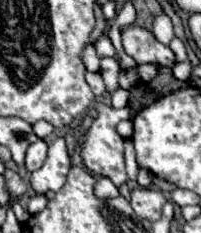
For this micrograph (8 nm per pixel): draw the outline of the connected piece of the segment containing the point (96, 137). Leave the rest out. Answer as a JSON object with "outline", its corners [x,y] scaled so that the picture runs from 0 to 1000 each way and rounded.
{"outline":[[[483,438],[483,506],[463,515],[453,549],[433,558],[433,592],[413,609],[413,704],[433,712],[443,738],[483,747],[483,755],[522,755],[542,764],[572,798],[602,798],[632,781],[632,738],[622,738],[622,704],[612,704],[612,592],[582,575],[572,541],[622,515],[622,506],[662,506],[662,464],[632,446],[622,464],[562,464],[532,455],[512,438]]]}

